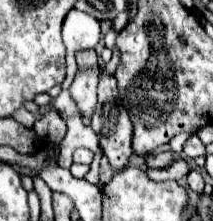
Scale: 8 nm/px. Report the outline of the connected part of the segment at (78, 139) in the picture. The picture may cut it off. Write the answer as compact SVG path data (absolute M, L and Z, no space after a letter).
M71 115L67 117L67 135L61 141L61 155L59 155L59 165L69 167L71 163L71 153L75 147L87 147L91 151L99 151L99 137L97 133L81 121L81 115Z

